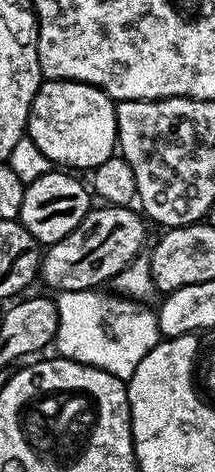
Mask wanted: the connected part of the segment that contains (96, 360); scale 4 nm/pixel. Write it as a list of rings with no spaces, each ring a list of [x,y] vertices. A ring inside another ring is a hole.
[[[103,289],[58,292],[55,304],[59,324],[53,347],[64,359],[113,373],[113,377],[126,381],[133,377],[148,353],[159,346],[159,317],[152,308],[151,311],[147,308],[150,306],[146,302],[105,292]]]

